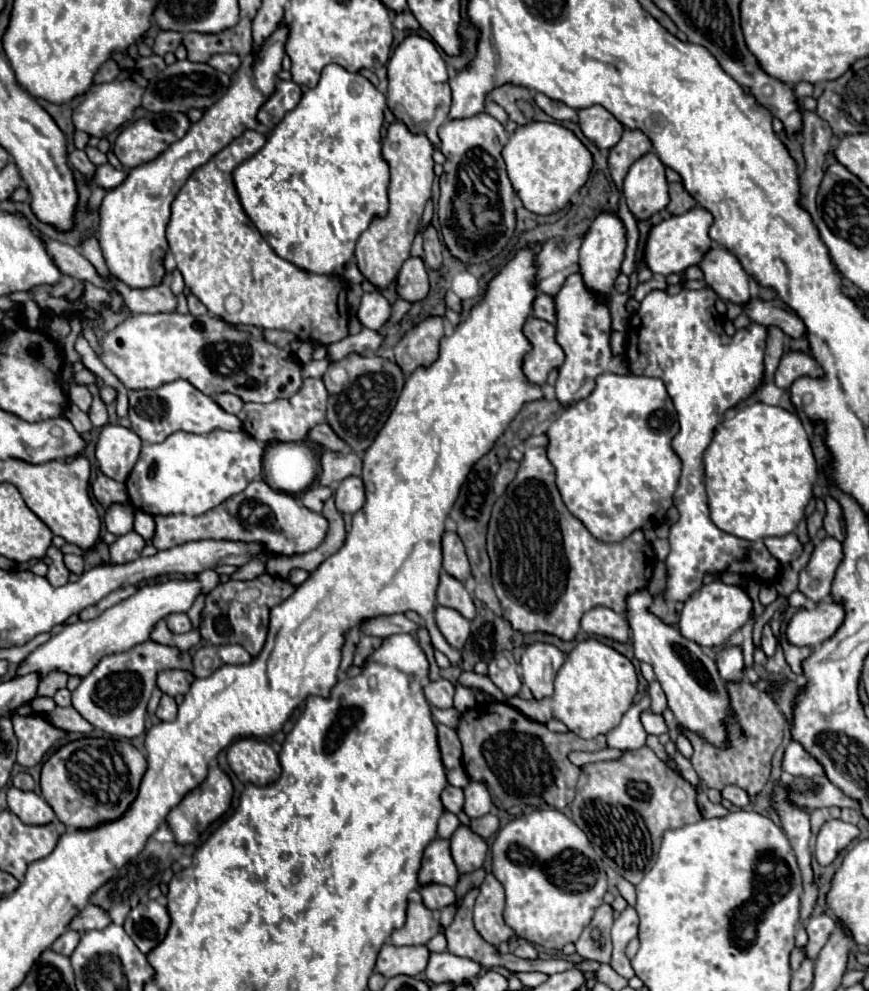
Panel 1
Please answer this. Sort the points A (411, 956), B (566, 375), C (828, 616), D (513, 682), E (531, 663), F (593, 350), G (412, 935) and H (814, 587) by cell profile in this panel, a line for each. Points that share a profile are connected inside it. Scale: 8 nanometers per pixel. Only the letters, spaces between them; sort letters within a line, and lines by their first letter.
A
B F
C
D
E
G
H

